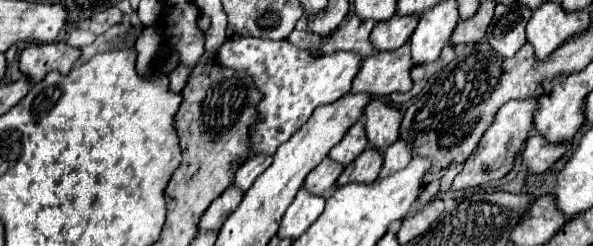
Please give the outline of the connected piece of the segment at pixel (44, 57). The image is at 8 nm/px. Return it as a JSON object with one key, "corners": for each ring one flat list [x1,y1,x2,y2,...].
{"corners":[[64,42,54,44,28,44,20,54,20,70,40,82,50,70,60,70,66,74,80,56,80,48,72,48]]}

